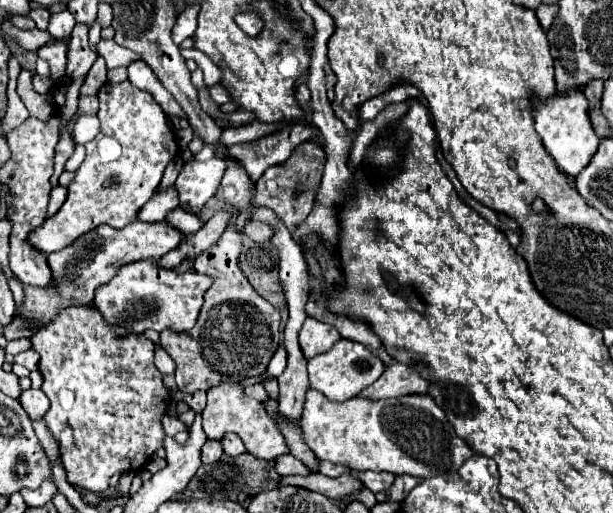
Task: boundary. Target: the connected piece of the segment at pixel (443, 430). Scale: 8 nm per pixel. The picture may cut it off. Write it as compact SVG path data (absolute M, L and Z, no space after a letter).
M309 389L299 421L307 445L319 459L351 471L389 471L425 479L457 471L473 455L471 447L457 437L445 411L429 395L403 395L377 403L353 397L345 403L333 403Z

